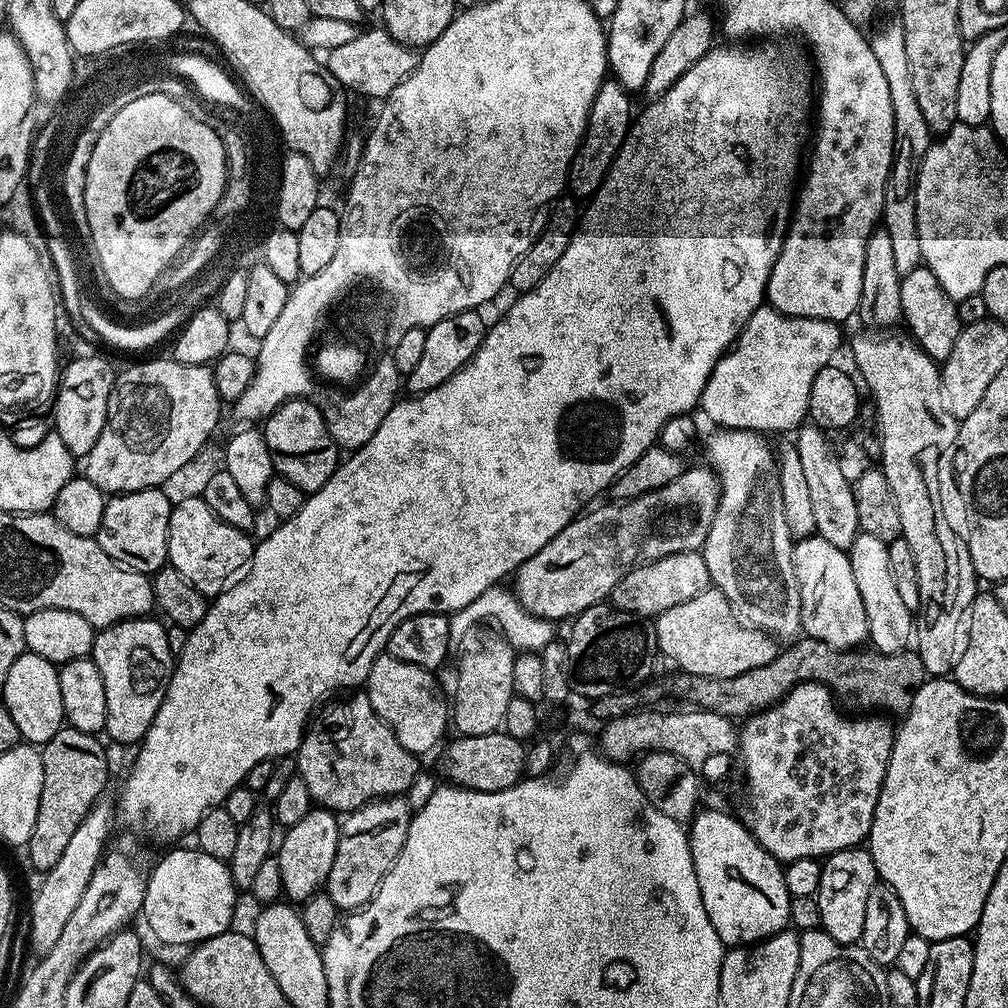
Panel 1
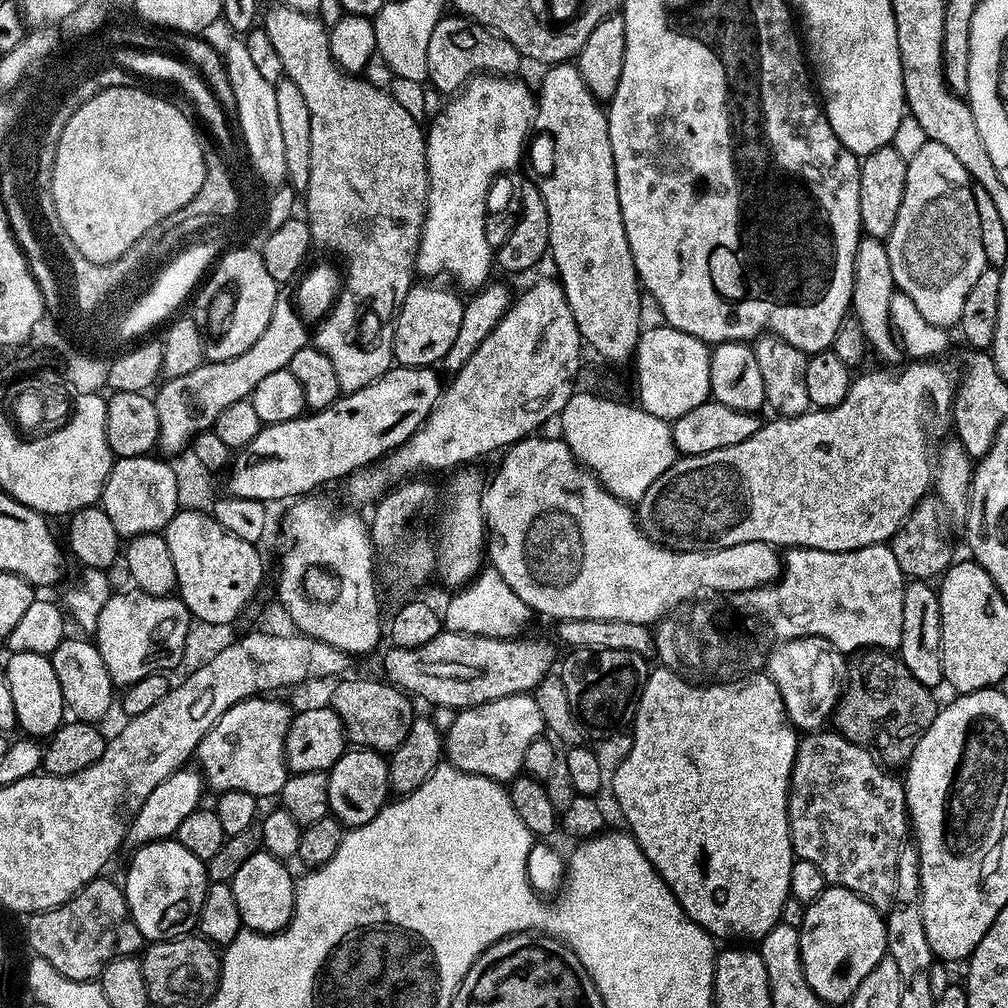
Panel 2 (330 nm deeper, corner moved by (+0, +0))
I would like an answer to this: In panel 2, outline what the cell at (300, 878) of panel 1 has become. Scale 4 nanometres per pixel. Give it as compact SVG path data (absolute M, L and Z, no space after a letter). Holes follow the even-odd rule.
M349 747L327 771L330 786L329 813L349 829L361 828L366 822L374 819L384 805L389 803L390 774L388 762L383 752L375 752L369 748Z

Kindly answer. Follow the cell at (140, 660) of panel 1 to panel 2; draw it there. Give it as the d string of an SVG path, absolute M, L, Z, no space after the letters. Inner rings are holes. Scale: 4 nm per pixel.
M117 591L109 596L94 633L96 649L102 654L102 662L106 662L106 670L116 686L129 686L148 675L175 670L182 658L187 631L194 621L179 595L155 596L131 591Z

